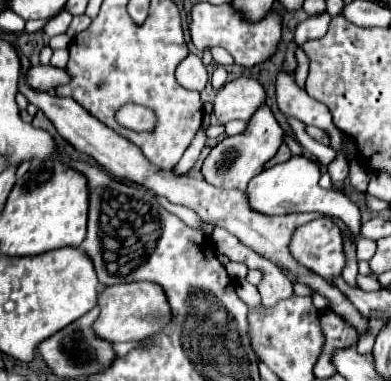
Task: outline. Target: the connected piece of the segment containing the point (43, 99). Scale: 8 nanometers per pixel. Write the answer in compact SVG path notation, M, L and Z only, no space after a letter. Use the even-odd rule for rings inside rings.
M17 50L17 54L19 54L19 60L21 60L19 92L21 92L31 104L35 104L41 112L45 112L45 116L53 122L53 126L57 128L57 132L59 132L69 144L73 144L75 150L79 150L79 152L83 152L83 154L95 158L95 160L97 160L107 172L111 172L113 176L125 178L125 180L135 182L135 184L139 184L139 186L145 186L145 188L149 188L151 192L155 192L157 196L165 196L165 198L167 198L169 202L173 202L173 204L181 204L181 206L187 206L187 208L195 210L195 212L201 216L201 220L205 220L205 222L209 222L209 224L213 224L213 226L221 226L221 228L229 230L229 232L235 234L245 246L249 246L251 250L255 250L259 256L263 256L263 258L267 258L269 262L273 262L275 266L279 266L279 268L291 272L299 284L305 284L305 286L309 286L313 292L317 292L317 294L321 294L323 298L327 298L327 300L329 300L329 310L333 310L333 314L337 312L341 318L345 318L345 324L347 324L347 326L353 326L353 330L357 330L357 336L359 336L359 338L361 338L361 334L365 334L365 330L369 330L369 318L365 318L365 316L353 306L353 302L349 302L349 298L345 298L345 294L339 294L339 290L333 290L333 284L325 282L323 278L319 278L317 274L313 274L311 270L307 270L305 266L301 266L297 260L291 260L291 254L289 254L289 242L291 242L293 230L297 230L297 226L303 226L305 222L311 222L313 218L323 217L323 214L318 212L288 213L283 214L283 216L257 214L257 210L249 210L249 202L245 202L245 192L215 188L215 186L211 186L211 184L207 184L207 182L203 182L203 180L199 180L199 178L193 178L193 176L173 176L173 172L167 172L167 170L161 170L161 168L153 166L153 164L141 154L141 150L139 150L137 146L133 146L133 142L129 142L127 138L123 138L123 136L119 136L117 132L109 130L105 124L101 124L97 118L93 118L85 108L81 108L75 100L57 98L57 96L53 96L53 94L49 94L49 92L41 92L41 90L31 90L31 86L23 80L23 74L25 74L25 70L29 70L31 64L29 64L29 60L27 60L25 54L21 54L19 50Z

